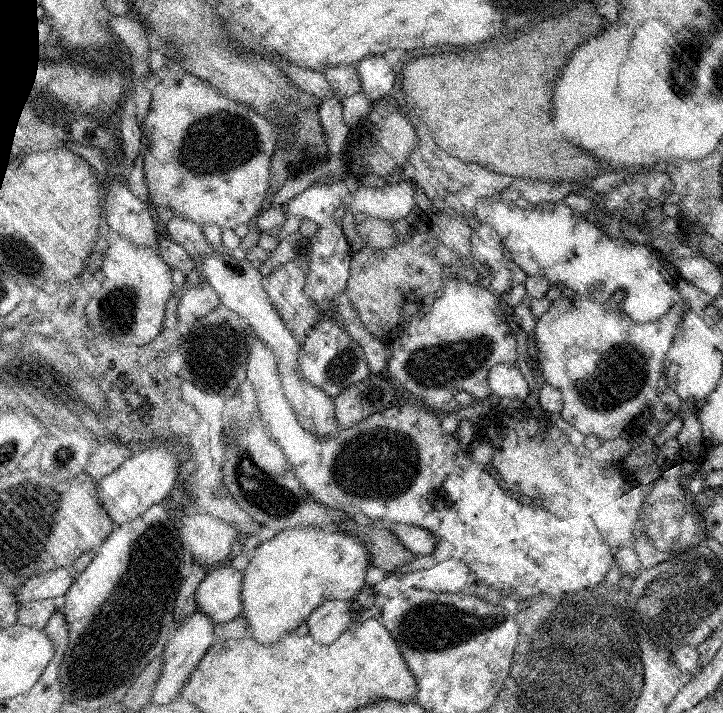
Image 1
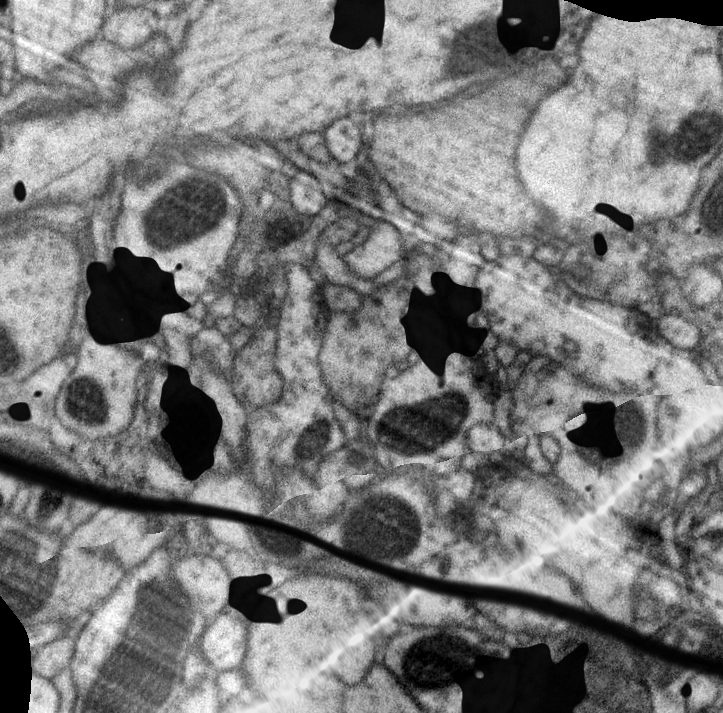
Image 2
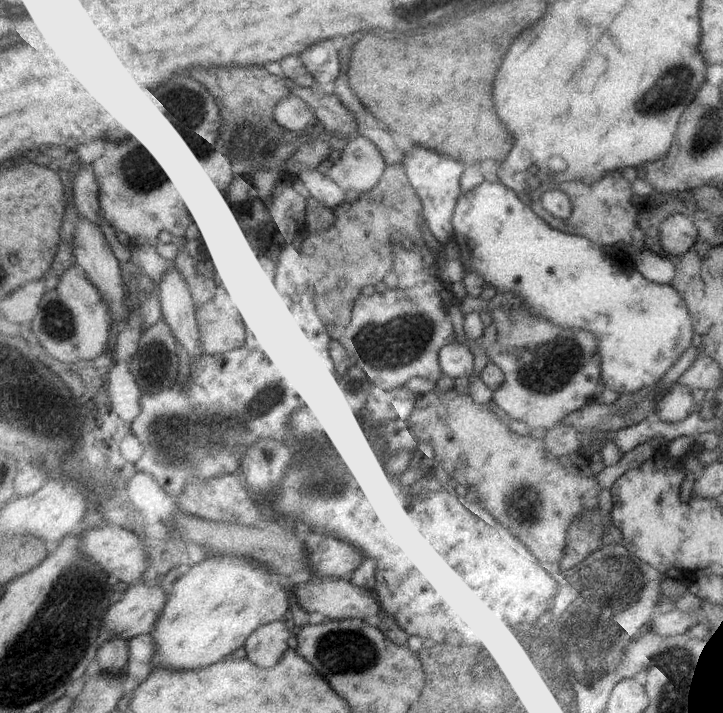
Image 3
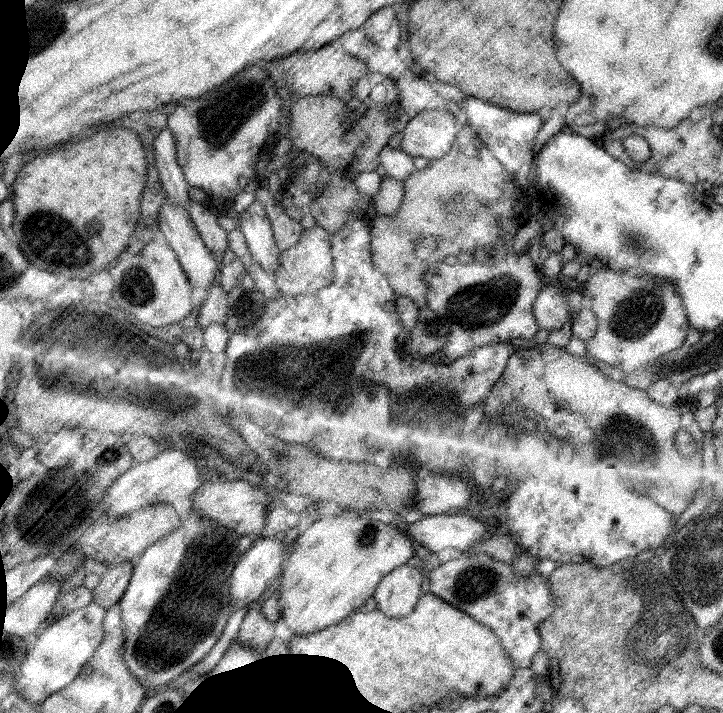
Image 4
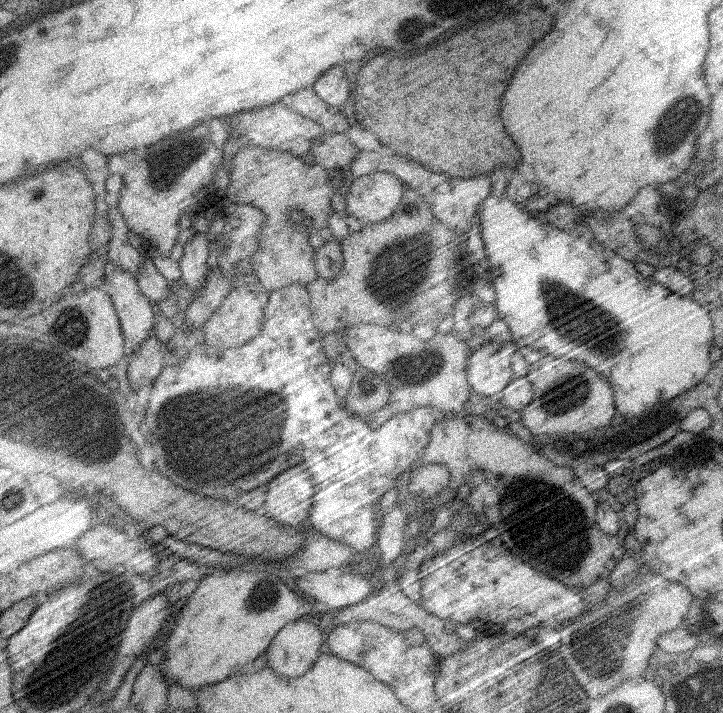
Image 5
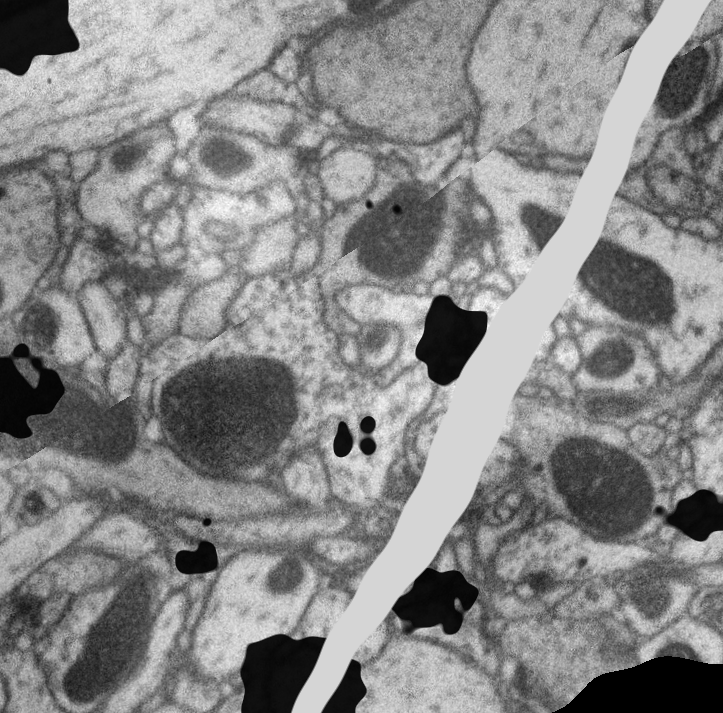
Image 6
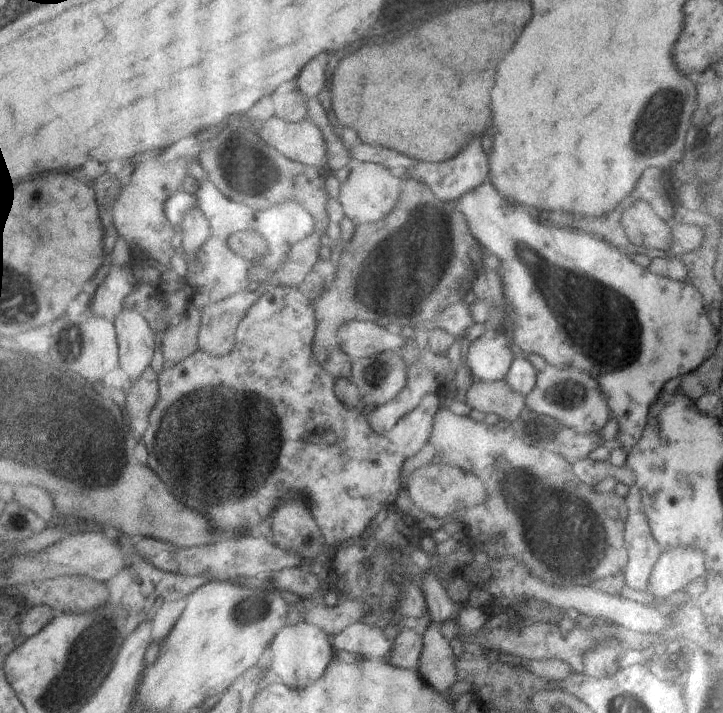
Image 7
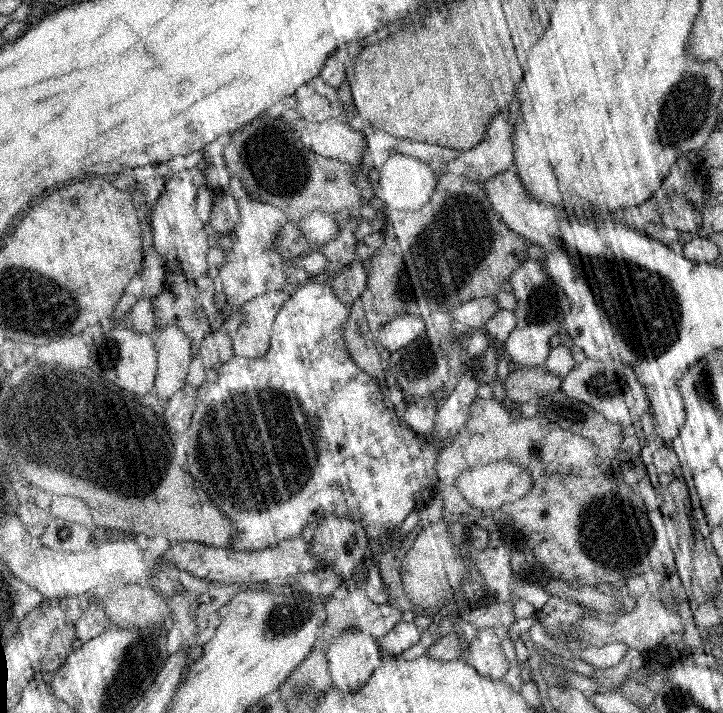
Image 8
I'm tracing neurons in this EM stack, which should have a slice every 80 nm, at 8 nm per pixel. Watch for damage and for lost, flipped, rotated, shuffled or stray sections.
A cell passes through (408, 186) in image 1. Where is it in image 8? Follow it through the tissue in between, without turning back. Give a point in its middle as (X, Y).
(406, 184)

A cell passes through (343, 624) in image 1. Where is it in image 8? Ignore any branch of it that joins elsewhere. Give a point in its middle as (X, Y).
(354, 657)

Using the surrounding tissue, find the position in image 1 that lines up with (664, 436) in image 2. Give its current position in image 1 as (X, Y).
(662, 378)

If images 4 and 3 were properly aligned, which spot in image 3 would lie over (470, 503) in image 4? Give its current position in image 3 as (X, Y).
(343, 570)

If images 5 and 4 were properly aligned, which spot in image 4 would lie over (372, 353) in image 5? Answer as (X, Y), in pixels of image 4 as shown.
(437, 292)

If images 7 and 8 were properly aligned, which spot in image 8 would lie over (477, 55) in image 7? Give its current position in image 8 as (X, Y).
(503, 45)

